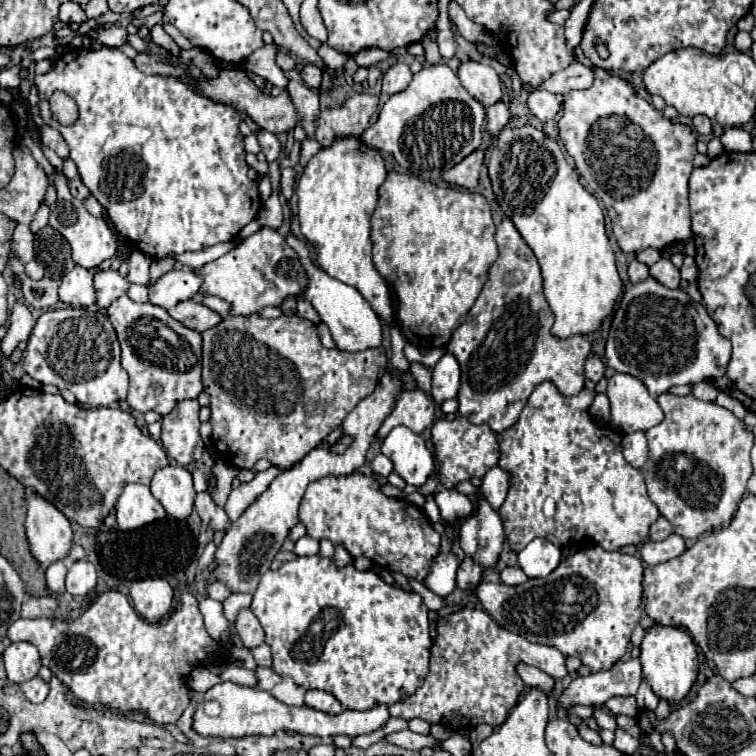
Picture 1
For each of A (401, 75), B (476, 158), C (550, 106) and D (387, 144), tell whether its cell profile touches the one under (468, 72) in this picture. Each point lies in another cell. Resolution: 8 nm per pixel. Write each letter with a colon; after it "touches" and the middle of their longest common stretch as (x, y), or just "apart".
A: apart
B: apart
C: apart
D: touches (467, 90)

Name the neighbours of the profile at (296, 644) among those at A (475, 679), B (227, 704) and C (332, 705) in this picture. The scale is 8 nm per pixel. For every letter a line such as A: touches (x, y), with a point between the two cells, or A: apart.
A: touches (422, 682)
B: touches (366, 709)
C: touches (330, 693)

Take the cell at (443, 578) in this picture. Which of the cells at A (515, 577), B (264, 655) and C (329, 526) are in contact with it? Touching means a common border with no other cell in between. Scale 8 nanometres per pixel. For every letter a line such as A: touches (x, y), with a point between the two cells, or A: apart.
A: apart
B: apart
C: touches (430, 567)

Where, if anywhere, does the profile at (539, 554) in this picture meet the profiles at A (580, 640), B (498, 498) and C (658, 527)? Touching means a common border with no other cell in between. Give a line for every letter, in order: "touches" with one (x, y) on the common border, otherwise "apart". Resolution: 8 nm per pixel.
A: touches (549, 573)
B: apart
C: apart

